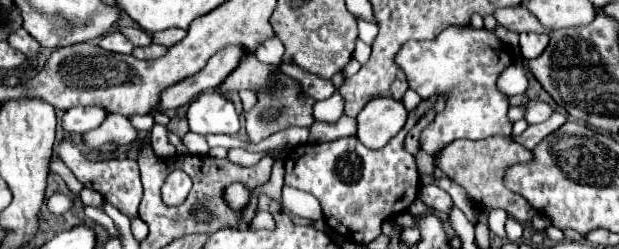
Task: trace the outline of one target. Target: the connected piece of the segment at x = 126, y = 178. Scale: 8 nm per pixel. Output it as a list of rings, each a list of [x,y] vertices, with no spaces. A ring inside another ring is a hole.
[[[63,140],[53,150],[59,154],[61,160],[65,160],[67,168],[75,174],[75,178],[83,186],[87,186],[87,188],[91,186],[93,190],[103,194],[103,198],[107,202],[111,202],[117,210],[121,210],[129,218],[137,216],[137,208],[139,208],[141,198],[143,198],[143,184],[141,184],[141,176],[139,176],[139,164],[133,158],[115,158],[115,160],[107,160],[107,162],[89,162],[81,154],[65,152]]]

